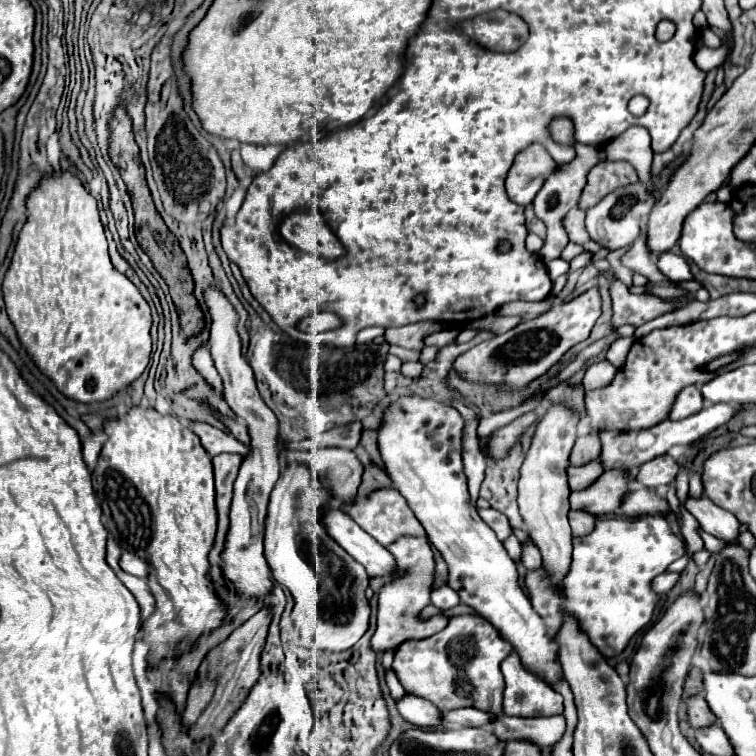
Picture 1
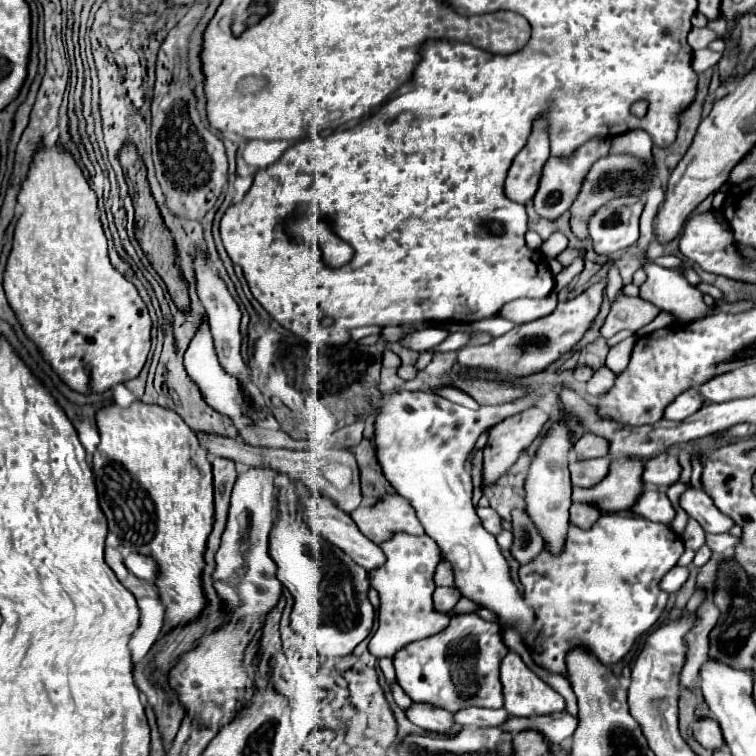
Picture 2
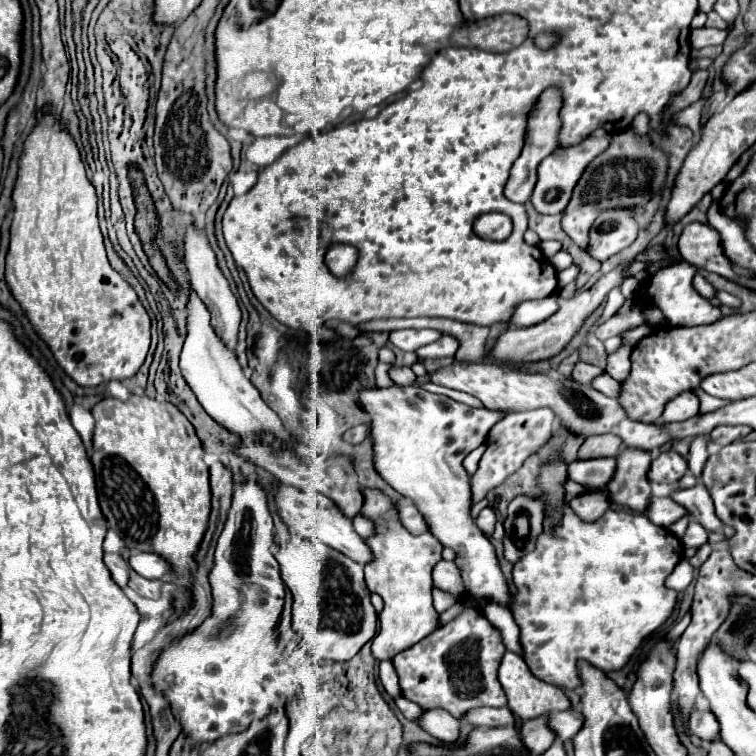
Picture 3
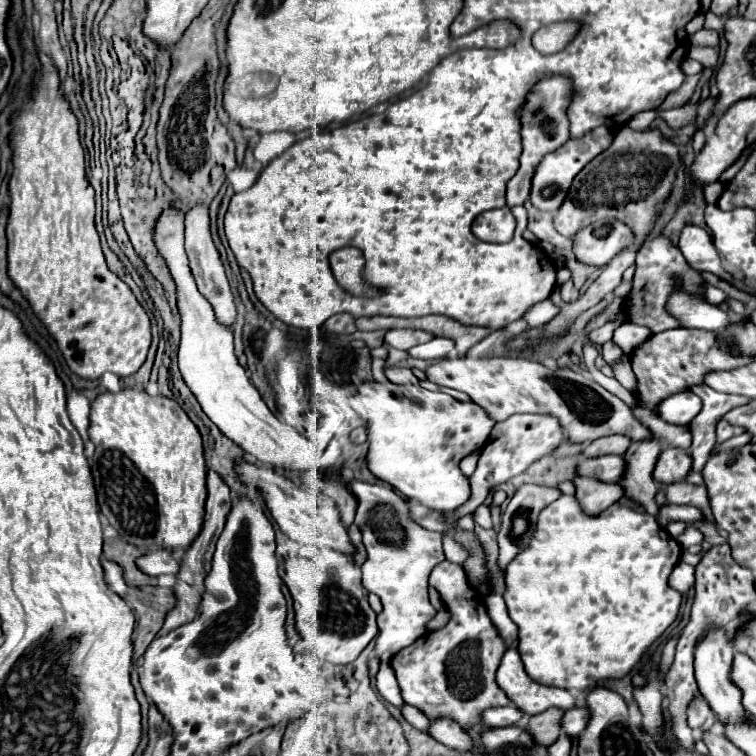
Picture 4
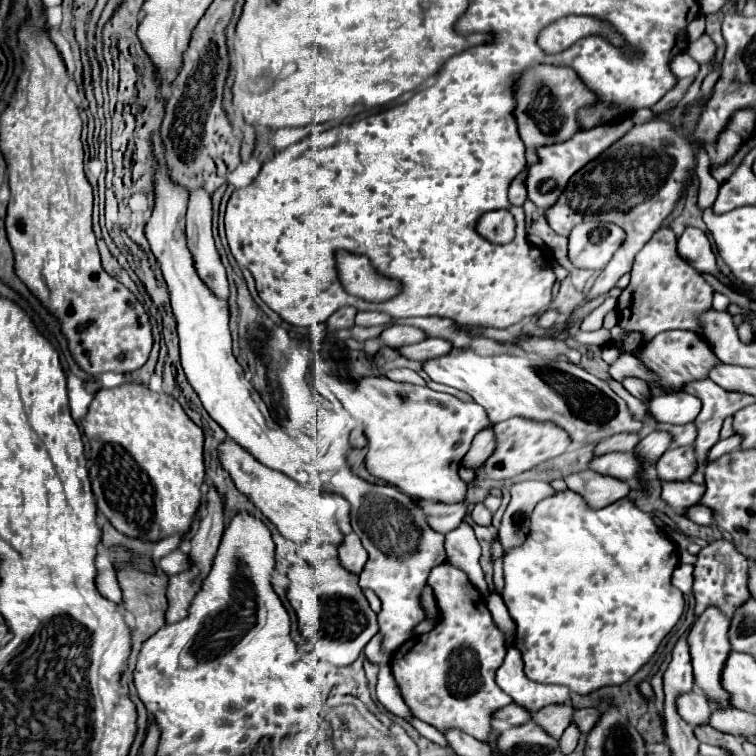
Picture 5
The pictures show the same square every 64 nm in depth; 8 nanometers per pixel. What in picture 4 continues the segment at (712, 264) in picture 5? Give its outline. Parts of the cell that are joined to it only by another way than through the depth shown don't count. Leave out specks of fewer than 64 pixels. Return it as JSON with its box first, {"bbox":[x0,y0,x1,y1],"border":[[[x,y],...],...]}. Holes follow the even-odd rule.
{"bbox":[678,226,734,282],"border":[[[684,226],[682,234],[680,234],[680,242],[678,242],[680,252],[684,254],[686,262],[698,270],[698,272],[712,272],[728,282],[734,282],[734,276],[730,272],[726,272],[724,268],[720,268],[720,254],[714,248],[714,242],[708,234],[708,230],[700,228],[700,226]]]}

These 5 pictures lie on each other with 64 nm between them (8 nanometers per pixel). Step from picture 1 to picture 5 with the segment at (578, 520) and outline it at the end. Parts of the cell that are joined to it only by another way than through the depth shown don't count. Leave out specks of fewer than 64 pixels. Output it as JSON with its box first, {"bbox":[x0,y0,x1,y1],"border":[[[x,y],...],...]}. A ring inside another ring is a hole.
{"bbox":[564,470,630,508],"border":[[[584,470],[578,474],[570,474],[564,478],[568,488],[580,496],[584,496],[590,508],[604,508],[630,492],[628,482],[596,474],[592,470]]]}

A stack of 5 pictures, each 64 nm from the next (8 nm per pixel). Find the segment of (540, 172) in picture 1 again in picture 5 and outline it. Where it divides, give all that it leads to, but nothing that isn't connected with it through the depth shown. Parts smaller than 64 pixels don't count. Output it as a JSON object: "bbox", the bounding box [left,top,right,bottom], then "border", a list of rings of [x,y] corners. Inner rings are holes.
{"bbox":[508,66,596,206],"border":[[[532,66],[530,70],[526,70],[516,86],[516,108],[514,108],[514,116],[518,120],[518,132],[520,138],[526,146],[526,164],[536,164],[538,162],[538,154],[536,150],[540,146],[552,146],[556,142],[564,142],[568,138],[572,138],[572,134],[578,132],[578,124],[576,124],[576,110],[580,106],[588,106],[596,102],[596,96],[580,82],[580,78],[576,76],[574,70],[570,68],[556,68],[556,66]],[[522,170],[510,184],[510,190],[508,190],[508,200],[512,202],[512,206],[522,206],[526,202],[526,186],[524,186],[524,178],[526,178],[526,170]]]}

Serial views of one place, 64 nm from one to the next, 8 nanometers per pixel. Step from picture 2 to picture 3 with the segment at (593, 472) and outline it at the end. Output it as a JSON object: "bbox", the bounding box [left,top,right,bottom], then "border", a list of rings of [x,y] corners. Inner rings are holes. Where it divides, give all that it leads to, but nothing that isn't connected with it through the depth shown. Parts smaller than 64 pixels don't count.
{"bbox":[568,458,616,488],"border":[[[594,458],[594,460],[574,460],[568,464],[568,478],[590,488],[604,486],[614,474],[616,458]]]}

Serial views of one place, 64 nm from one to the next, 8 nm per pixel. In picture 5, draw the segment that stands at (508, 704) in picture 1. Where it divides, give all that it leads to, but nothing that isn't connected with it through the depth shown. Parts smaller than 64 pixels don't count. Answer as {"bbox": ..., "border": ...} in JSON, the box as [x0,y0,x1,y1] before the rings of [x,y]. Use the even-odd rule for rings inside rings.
{"bbox":[496,646,570,712],"border":[[[510,646],[504,658],[504,664],[496,672],[496,684],[528,712],[536,712],[548,704],[566,704],[570,702],[570,692],[566,686],[548,686],[536,684],[526,678],[522,668],[520,650]]]}

